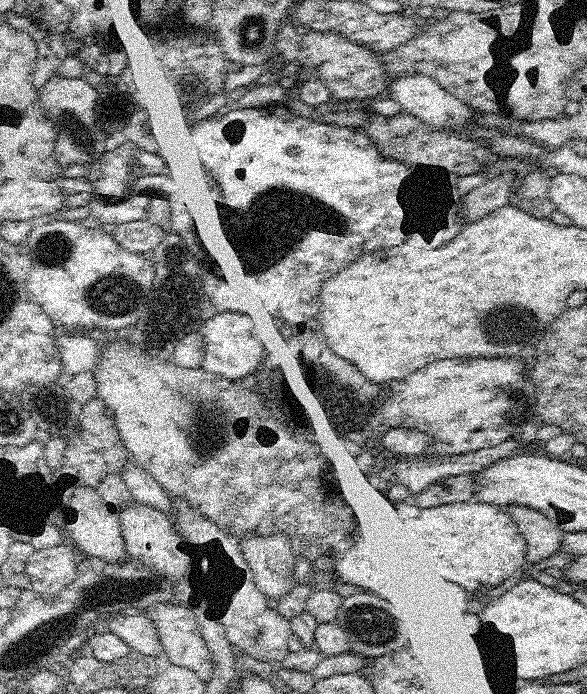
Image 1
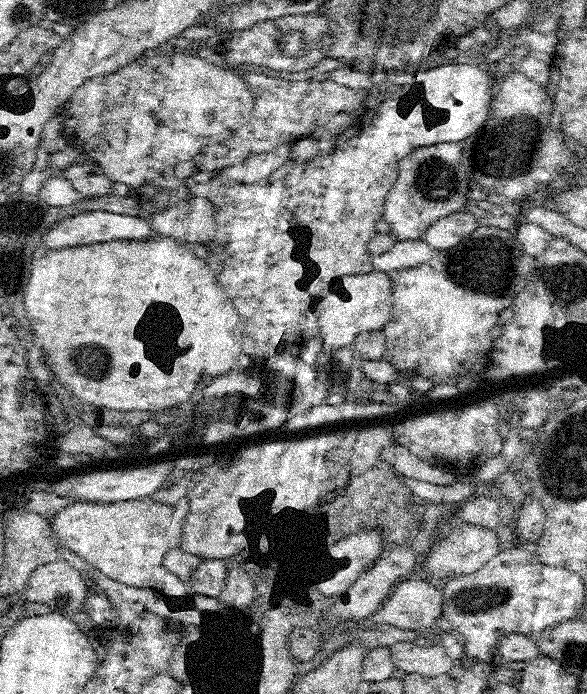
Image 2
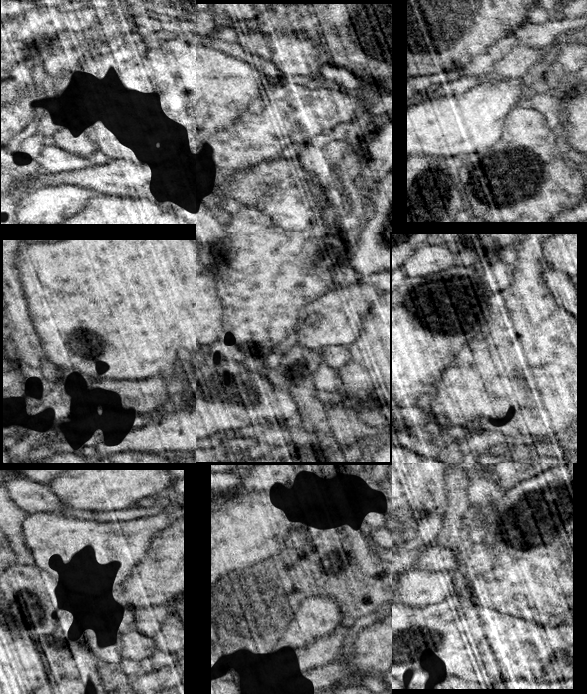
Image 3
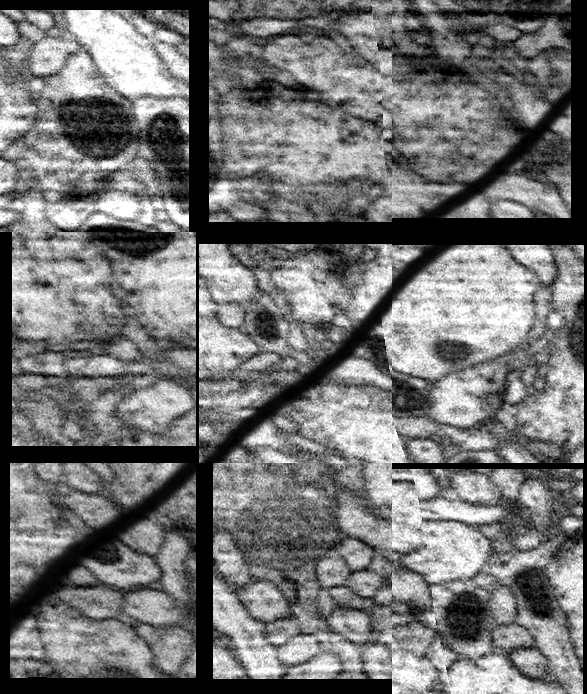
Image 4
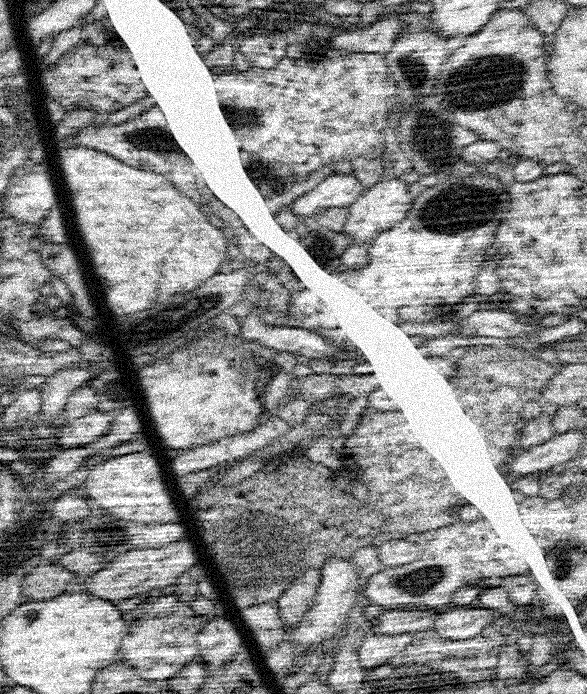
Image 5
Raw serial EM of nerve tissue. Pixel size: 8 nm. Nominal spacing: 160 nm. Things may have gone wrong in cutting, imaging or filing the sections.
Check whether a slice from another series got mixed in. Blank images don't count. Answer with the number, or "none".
none

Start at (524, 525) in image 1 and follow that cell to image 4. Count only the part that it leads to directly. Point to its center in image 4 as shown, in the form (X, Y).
(523, 572)

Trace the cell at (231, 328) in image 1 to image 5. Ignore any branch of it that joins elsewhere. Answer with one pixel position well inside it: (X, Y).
(382, 208)

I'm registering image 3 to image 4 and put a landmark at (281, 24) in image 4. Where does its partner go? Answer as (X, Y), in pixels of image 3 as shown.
(335, 82)

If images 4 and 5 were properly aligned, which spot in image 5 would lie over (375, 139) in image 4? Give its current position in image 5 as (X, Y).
(242, 94)

